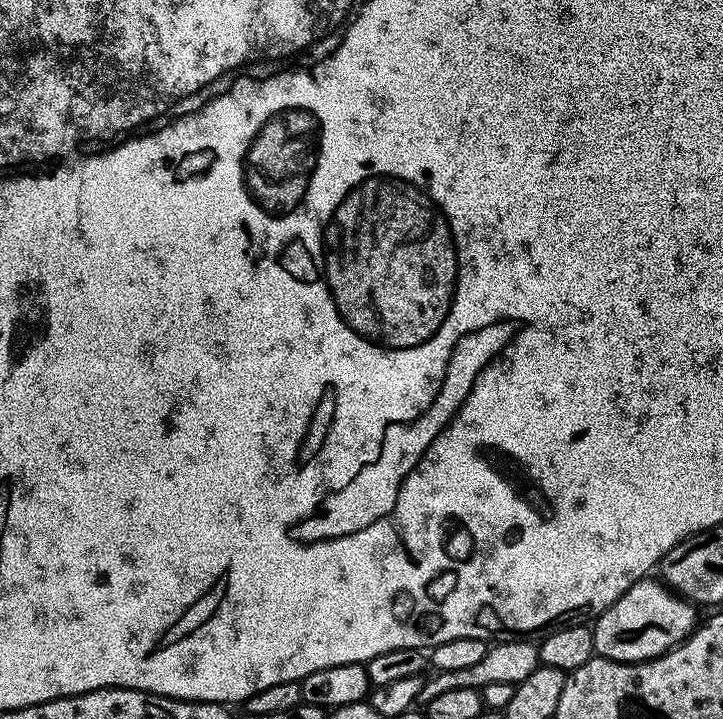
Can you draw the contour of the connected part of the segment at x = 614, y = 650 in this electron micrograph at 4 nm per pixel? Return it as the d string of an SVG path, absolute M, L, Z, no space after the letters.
M645 578L634 582L606 611L595 617L592 637L596 647L595 655L605 660L620 660L624 664L638 664L641 660L653 660L664 656L671 648L677 648L688 639L698 627L697 605L691 600L677 596L667 584L656 578Z

